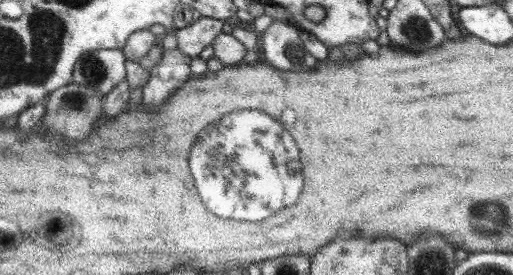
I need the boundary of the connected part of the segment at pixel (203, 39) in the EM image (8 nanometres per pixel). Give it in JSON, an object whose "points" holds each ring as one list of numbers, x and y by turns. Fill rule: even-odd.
{"points":[[202,16,198,21,177,30,177,48,191,59,199,57,200,52,206,49,222,33,225,21]]}

